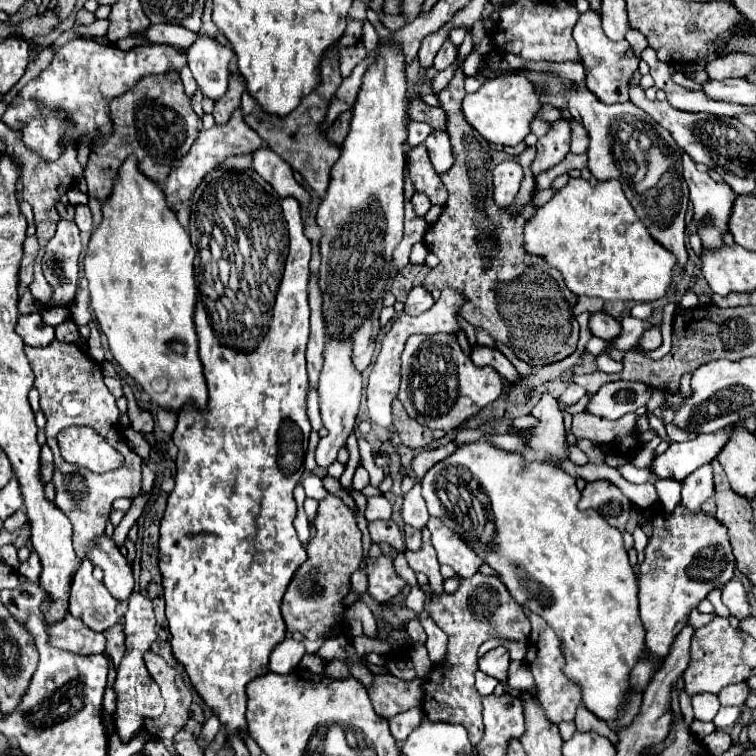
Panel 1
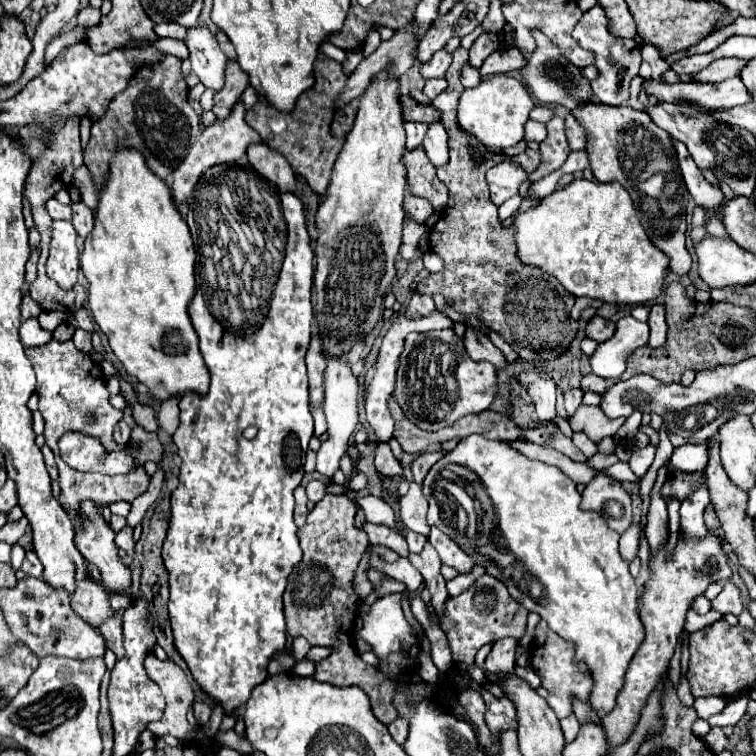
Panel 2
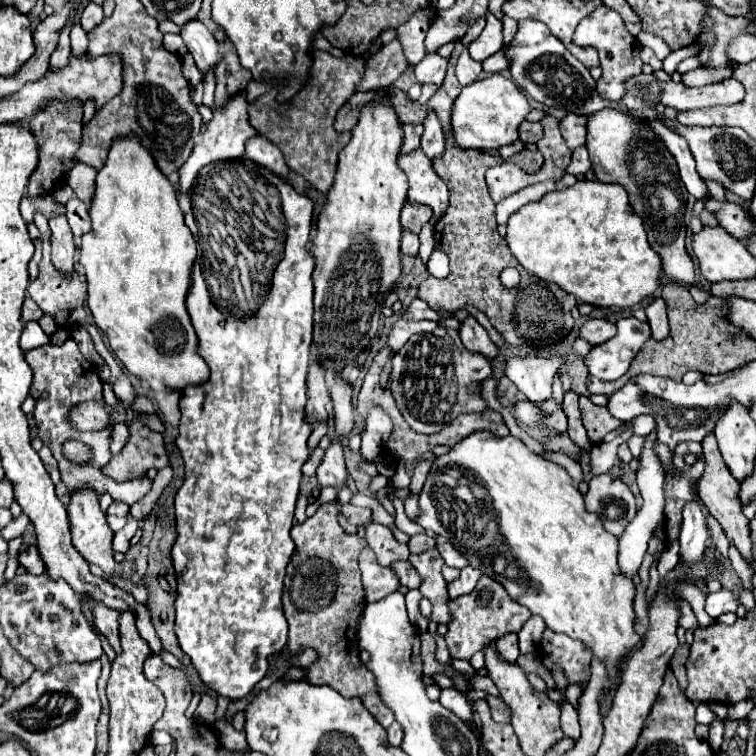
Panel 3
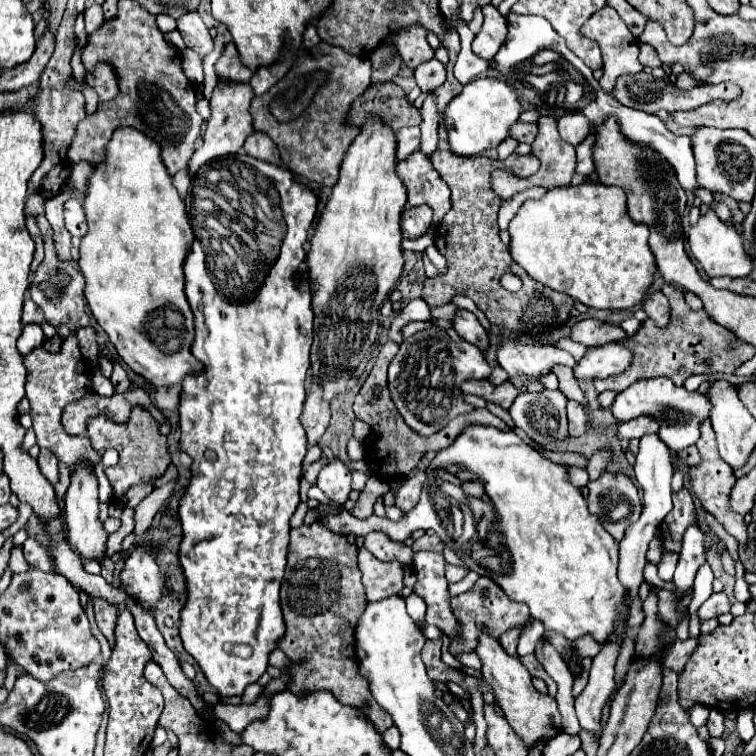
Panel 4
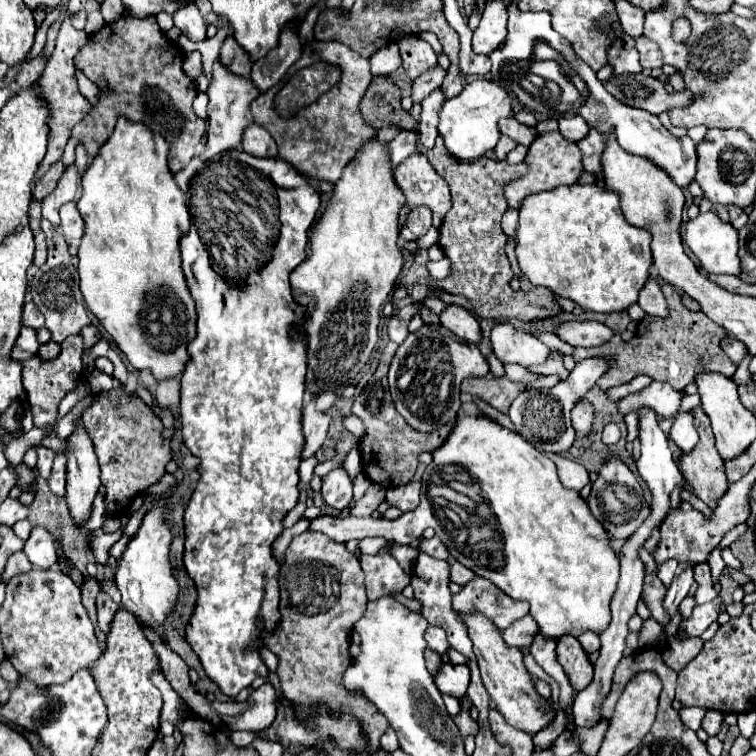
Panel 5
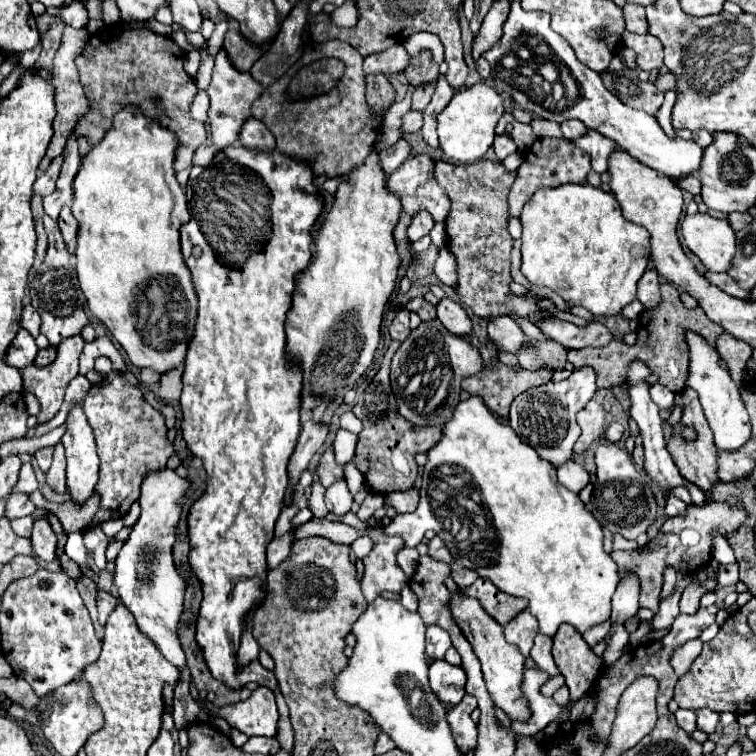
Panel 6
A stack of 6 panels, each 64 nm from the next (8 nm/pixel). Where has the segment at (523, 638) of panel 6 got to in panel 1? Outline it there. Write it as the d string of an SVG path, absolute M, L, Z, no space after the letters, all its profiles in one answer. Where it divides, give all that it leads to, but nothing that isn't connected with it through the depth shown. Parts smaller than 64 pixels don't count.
M498 646L480 658L480 670L488 676L506 676L508 678L510 652L504 646Z

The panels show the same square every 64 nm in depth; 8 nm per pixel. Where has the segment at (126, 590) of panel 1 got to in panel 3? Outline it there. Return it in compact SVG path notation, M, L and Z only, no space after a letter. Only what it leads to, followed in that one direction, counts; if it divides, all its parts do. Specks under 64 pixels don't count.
M78 488L76 492L72 492L72 496L68 496L66 510L68 510L68 520L70 520L72 546L84 556L86 562L98 564L104 570L104 578L114 574L114 566L116 566L116 562L112 558L114 556L114 552L112 552L114 532L110 530L110 526L106 522L106 514L100 510L96 492L92 492L92 488Z

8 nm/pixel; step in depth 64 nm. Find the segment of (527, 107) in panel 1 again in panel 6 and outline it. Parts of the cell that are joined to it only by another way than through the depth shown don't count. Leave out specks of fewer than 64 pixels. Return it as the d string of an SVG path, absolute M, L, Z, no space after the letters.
M484 82L456 92L450 104L436 116L438 140L440 140L440 150L444 158L454 160L454 162L480 160L494 142L494 128L502 114L504 114L504 104L502 104L500 94L494 88L486 86Z

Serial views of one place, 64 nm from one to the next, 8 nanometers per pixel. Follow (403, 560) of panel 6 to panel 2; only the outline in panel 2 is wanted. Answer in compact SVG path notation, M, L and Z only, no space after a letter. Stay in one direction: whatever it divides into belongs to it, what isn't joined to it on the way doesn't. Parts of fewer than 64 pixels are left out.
M364 524L364 532L368 534L368 540L372 546L386 546L390 550L394 550L398 556L408 556L408 544L406 540L394 532L388 526L380 526L380 524Z

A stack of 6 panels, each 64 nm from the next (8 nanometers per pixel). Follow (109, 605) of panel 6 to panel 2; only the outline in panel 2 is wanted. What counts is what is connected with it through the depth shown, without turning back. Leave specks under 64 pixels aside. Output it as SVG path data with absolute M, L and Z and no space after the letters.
M114 612L112 614L112 620L106 620L102 626L100 626L100 632L106 640L106 646L118 656L122 658L124 656L124 648L122 648L122 614L120 612Z

